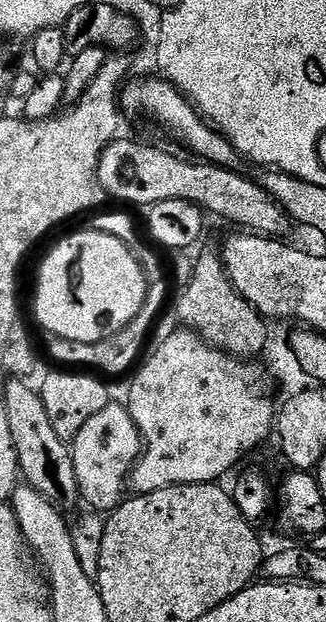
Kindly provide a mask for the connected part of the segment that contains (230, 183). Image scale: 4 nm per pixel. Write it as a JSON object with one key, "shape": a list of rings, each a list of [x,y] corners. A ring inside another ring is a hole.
{"shape":[[[117,139],[112,142],[112,144],[106,147],[106,151],[102,155],[102,159],[100,160],[100,175],[98,178],[98,185],[101,190],[104,189],[109,193],[112,197],[117,197],[120,201],[129,201],[132,205],[144,205],[143,207],[151,207],[153,205],[157,205],[158,203],[162,203],[166,199],[182,199],[183,201],[189,201],[192,205],[198,205],[201,209],[204,210],[205,214],[211,215],[212,217],[221,217],[227,224],[236,225],[232,227],[239,227],[244,231],[251,231],[256,235],[265,235],[265,236],[274,236],[278,239],[284,239],[289,236],[293,232],[294,222],[291,217],[289,217],[286,210],[281,207],[278,202],[275,201],[274,198],[271,197],[265,191],[265,189],[260,185],[259,180],[253,179],[252,181],[248,177],[243,177],[240,174],[240,171],[236,169],[224,169],[220,165],[209,165],[207,163],[197,163],[195,160],[192,161],[183,161],[180,157],[175,157],[172,153],[167,153],[164,149],[155,149],[152,145],[143,145],[140,141],[123,141],[123,139]]]}

